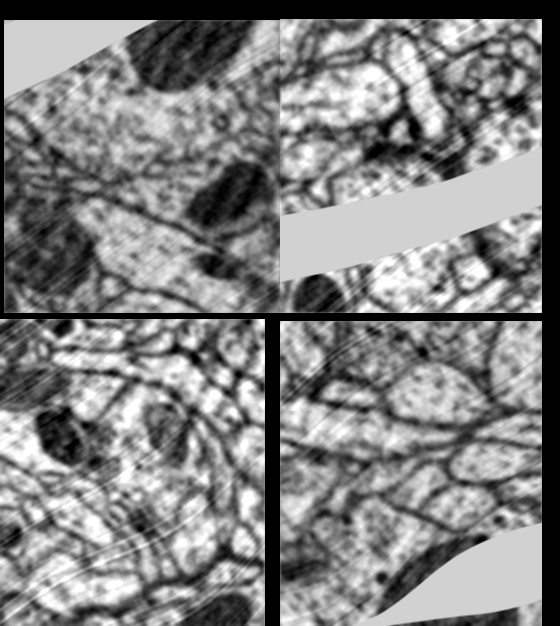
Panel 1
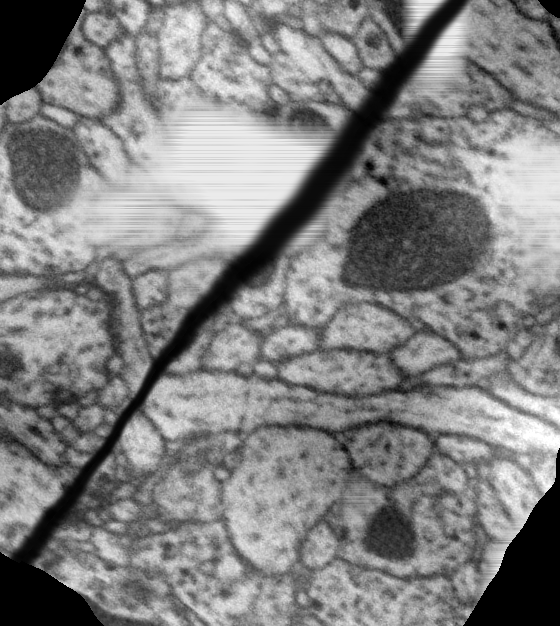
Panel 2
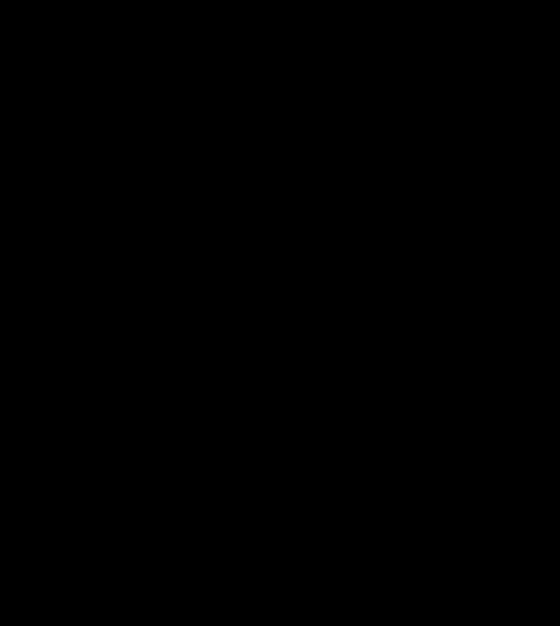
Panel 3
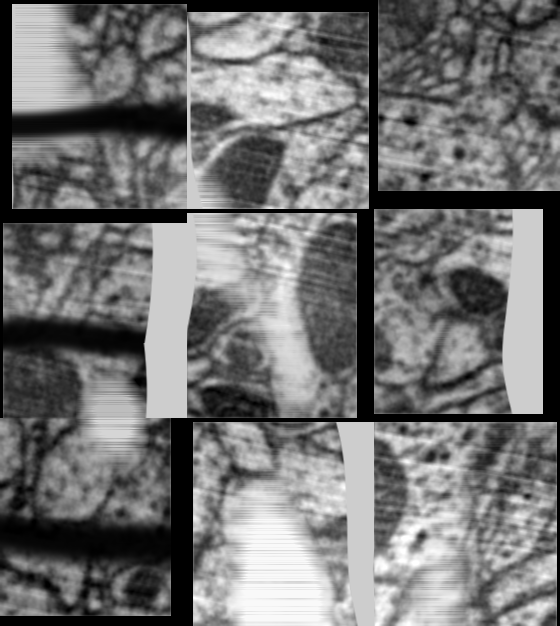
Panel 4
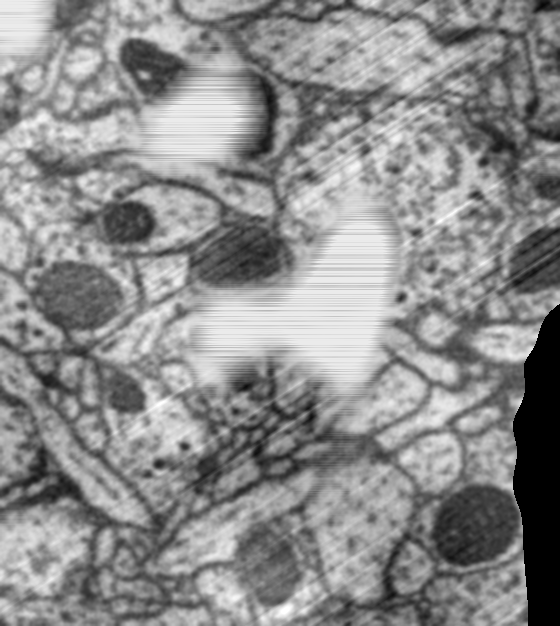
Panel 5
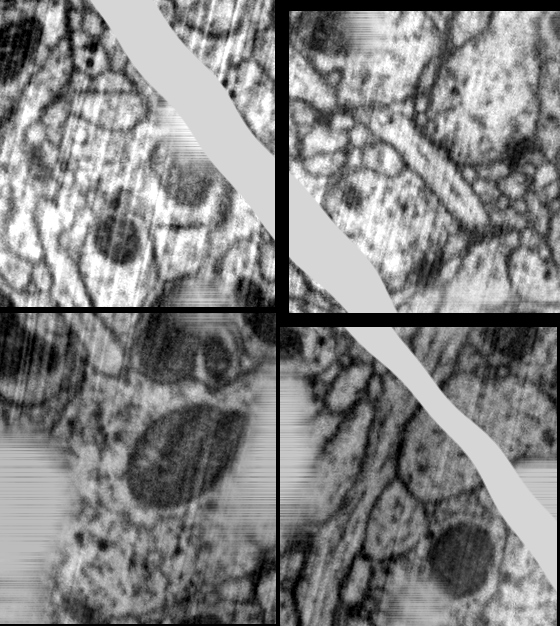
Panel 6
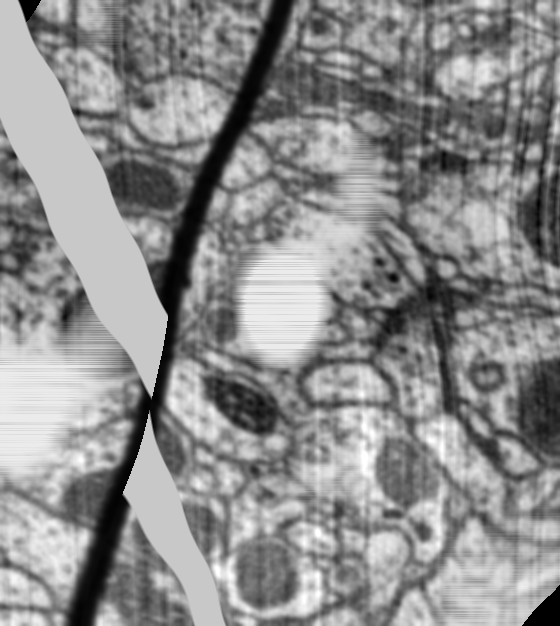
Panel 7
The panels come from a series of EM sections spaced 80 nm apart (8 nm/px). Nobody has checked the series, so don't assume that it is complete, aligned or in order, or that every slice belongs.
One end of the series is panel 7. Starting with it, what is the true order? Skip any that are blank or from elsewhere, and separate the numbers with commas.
7, 4, 1, 2, 6, 5

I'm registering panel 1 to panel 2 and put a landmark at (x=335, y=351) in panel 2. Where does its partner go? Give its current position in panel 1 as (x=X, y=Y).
(x=495, y=480)

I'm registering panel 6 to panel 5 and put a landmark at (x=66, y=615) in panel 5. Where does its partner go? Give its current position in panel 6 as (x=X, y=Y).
(x=549, y=119)

